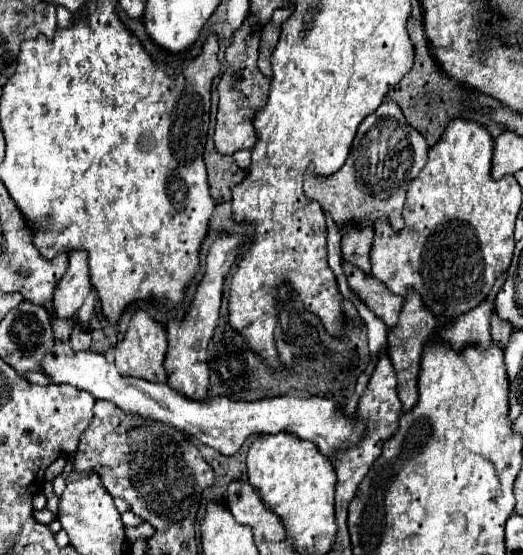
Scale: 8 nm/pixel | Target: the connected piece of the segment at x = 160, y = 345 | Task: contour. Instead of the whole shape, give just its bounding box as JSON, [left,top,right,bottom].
[116,309,168,383]

